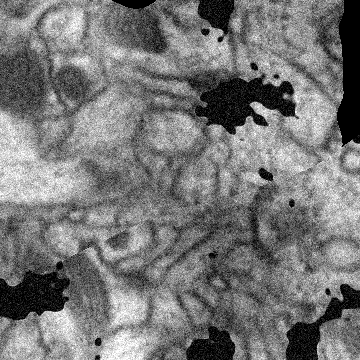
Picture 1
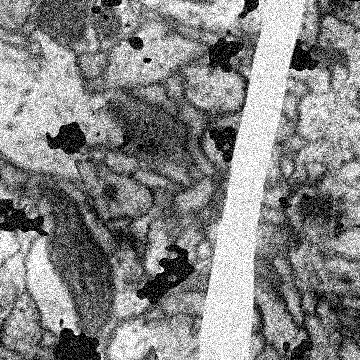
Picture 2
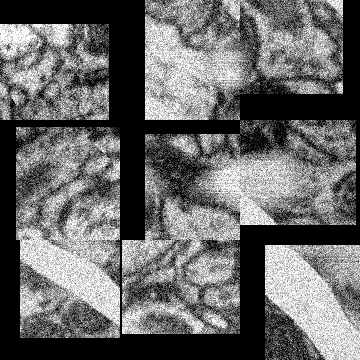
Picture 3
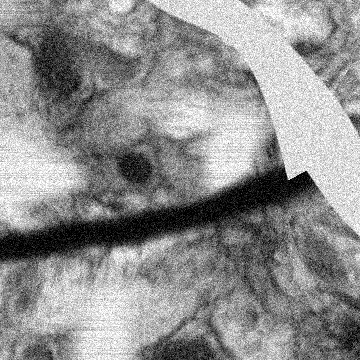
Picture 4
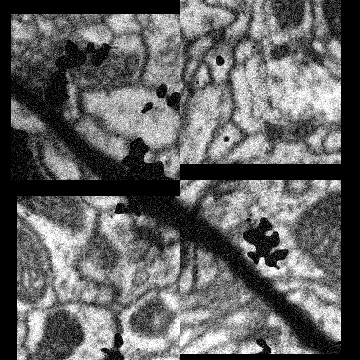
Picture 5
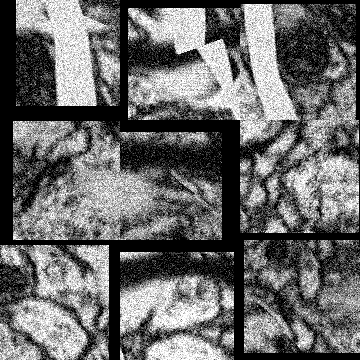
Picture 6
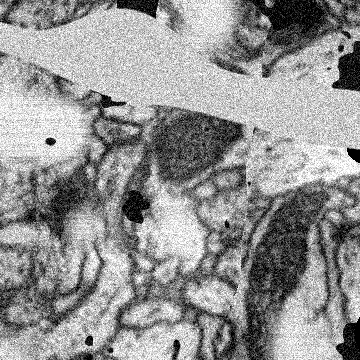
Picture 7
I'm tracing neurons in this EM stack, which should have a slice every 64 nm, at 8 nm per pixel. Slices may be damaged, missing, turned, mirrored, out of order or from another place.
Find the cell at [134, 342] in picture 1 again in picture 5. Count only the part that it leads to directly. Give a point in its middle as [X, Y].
[70, 340]

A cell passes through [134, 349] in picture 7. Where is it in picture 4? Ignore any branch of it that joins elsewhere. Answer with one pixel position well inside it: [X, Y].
[137, 316]

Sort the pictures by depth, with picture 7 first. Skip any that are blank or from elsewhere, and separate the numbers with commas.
7, 2, 1, 4, 6, 5, 3

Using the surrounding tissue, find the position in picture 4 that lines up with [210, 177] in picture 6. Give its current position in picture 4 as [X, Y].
[333, 289]

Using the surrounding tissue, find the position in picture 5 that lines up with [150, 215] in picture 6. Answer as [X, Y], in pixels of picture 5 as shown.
[206, 335]

